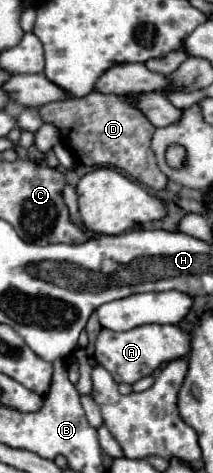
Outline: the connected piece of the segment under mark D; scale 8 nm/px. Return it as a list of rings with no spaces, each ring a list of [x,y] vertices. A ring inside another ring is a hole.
[[[90,92],[84,98],[68,98],[40,106],[40,116],[44,122],[52,122],[60,128],[64,146],[78,162],[92,168],[114,166],[144,186],[150,186],[154,190],[166,188],[166,176],[158,170],[154,152],[150,150],[150,134],[154,132],[154,126],[140,110],[134,110],[134,106],[130,106],[130,100],[126,96]]]

